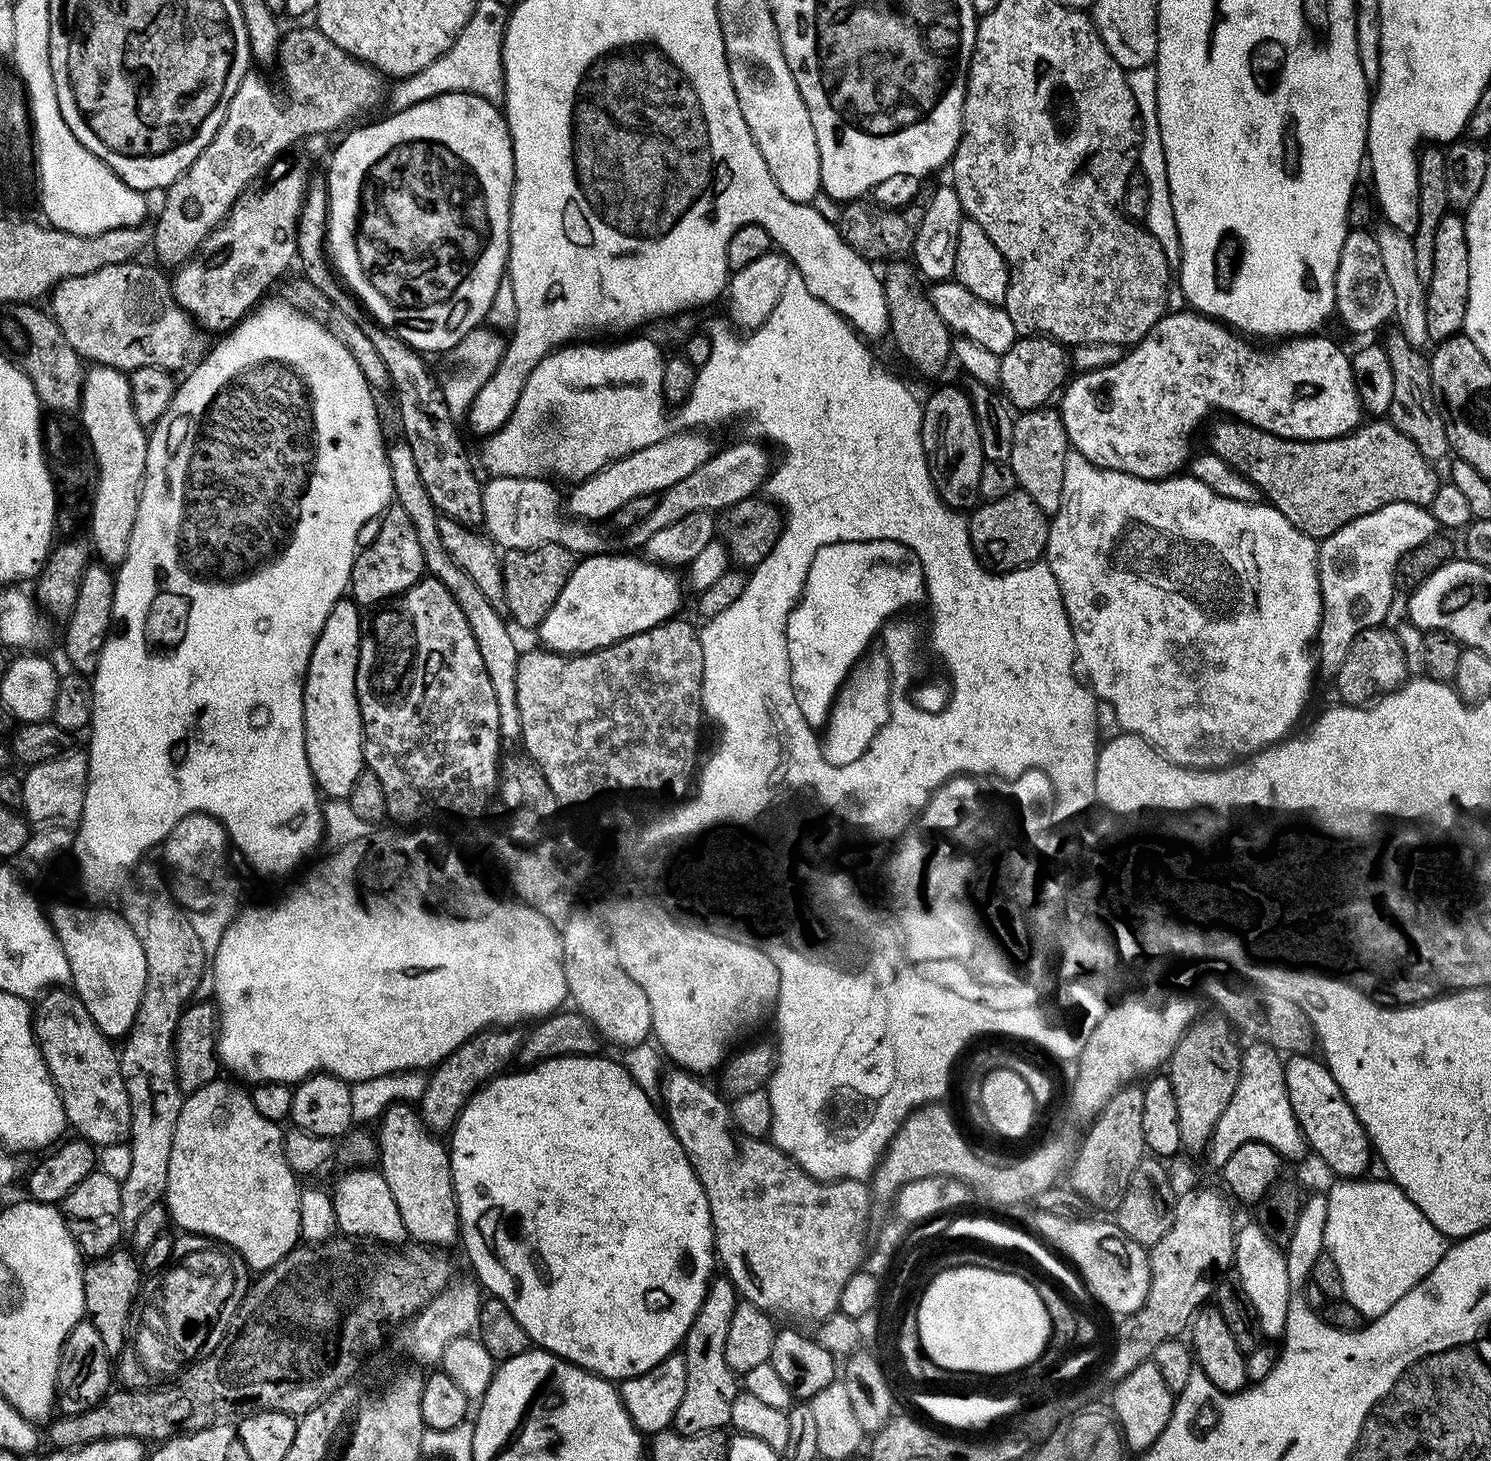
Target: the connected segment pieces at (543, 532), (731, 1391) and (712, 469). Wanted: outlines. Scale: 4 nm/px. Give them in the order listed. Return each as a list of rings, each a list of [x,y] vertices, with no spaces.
[[[495,476],[483,485],[483,525],[487,535],[499,549],[536,549],[543,544],[562,545],[575,556],[595,555],[603,551],[602,538],[593,525],[570,518],[559,520],[562,496],[543,477]]]
[[[717,1275],[709,1283],[702,1306],[690,1330],[684,1335],[682,1355],[686,1362],[686,1396],[682,1398],[682,1406],[678,1406],[674,1421],[675,1431],[684,1436],[719,1432],[732,1423],[730,1410],[734,1406],[734,1398],[738,1395],[738,1376],[730,1366],[726,1366],[726,1334],[730,1331],[730,1318],[737,1303],[736,1287],[727,1275]]]
[[[744,440],[722,451],[720,449],[715,451],[700,468],[696,468],[692,474],[662,492],[657,506],[651,510],[650,514],[625,531],[624,538],[627,544],[638,548],[645,547],[646,542],[656,532],[670,526],[671,523],[678,522],[690,513],[702,510],[720,512],[727,510],[734,502],[751,499],[763,487],[770,470],[770,460],[768,464],[765,450],[758,444],[759,441],[753,441]]]

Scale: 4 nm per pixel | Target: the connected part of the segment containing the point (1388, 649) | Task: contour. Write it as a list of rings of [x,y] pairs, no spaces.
[[[1381,626],[1371,628],[1358,638],[1350,646],[1346,654],[1346,662],[1336,672],[1334,683],[1336,692],[1343,703],[1353,706],[1364,706],[1377,698],[1385,696],[1388,692],[1394,692],[1409,679],[1409,672],[1406,666],[1406,654],[1403,653],[1402,644],[1396,637],[1391,627]]]

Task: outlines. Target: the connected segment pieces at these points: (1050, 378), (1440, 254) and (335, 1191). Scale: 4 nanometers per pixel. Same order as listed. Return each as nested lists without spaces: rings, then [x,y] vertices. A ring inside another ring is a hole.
[[[1042,334],[1020,336],[1000,356],[999,387],[1015,411],[1032,411],[1047,405],[1052,394],[1059,391],[1067,377],[1066,368],[1068,370],[1068,352],[1058,340]]]
[[[1449,214],[1442,218],[1442,222],[1438,222],[1438,231],[1434,234],[1434,270],[1426,281],[1426,291],[1426,330],[1429,341],[1439,342],[1461,335],[1470,298],[1470,258],[1463,215]]]
[[[352,1166],[344,1171],[348,1172],[342,1173],[330,1188],[337,1229],[346,1236],[371,1238],[389,1246],[407,1241],[409,1235],[402,1214],[398,1214],[398,1202],[394,1202],[394,1194],[390,1194],[383,1174],[372,1166]]]

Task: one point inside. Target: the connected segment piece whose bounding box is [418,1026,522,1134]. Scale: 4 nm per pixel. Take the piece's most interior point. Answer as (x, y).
(483, 1056)

